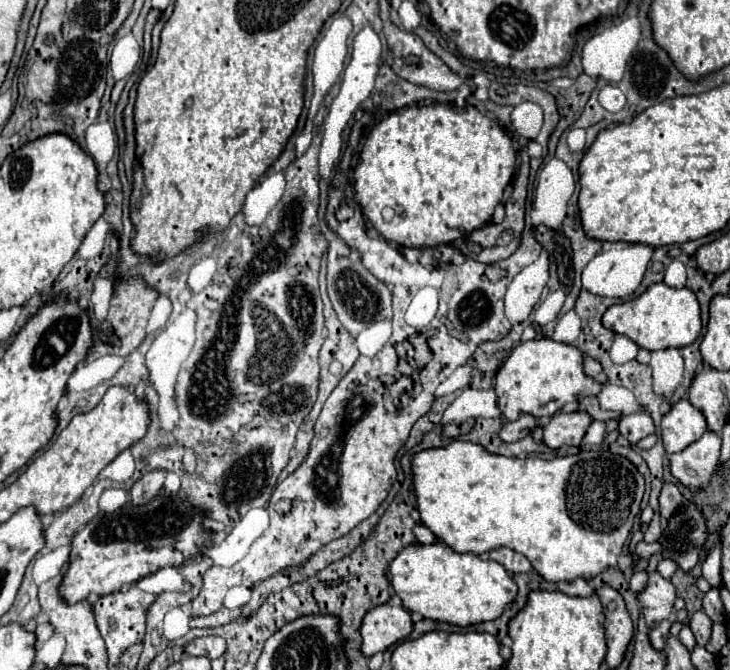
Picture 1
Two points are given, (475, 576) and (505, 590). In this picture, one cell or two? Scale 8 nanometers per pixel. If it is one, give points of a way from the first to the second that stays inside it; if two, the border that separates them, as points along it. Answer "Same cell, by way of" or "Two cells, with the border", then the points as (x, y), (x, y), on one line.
Same cell, by way of (489, 589)

